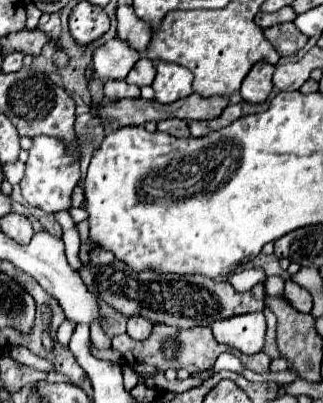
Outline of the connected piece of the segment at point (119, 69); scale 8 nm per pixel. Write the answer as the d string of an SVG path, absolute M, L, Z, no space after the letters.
M110 39L94 51L94 71L100 79L126 79L140 55L124 41Z

